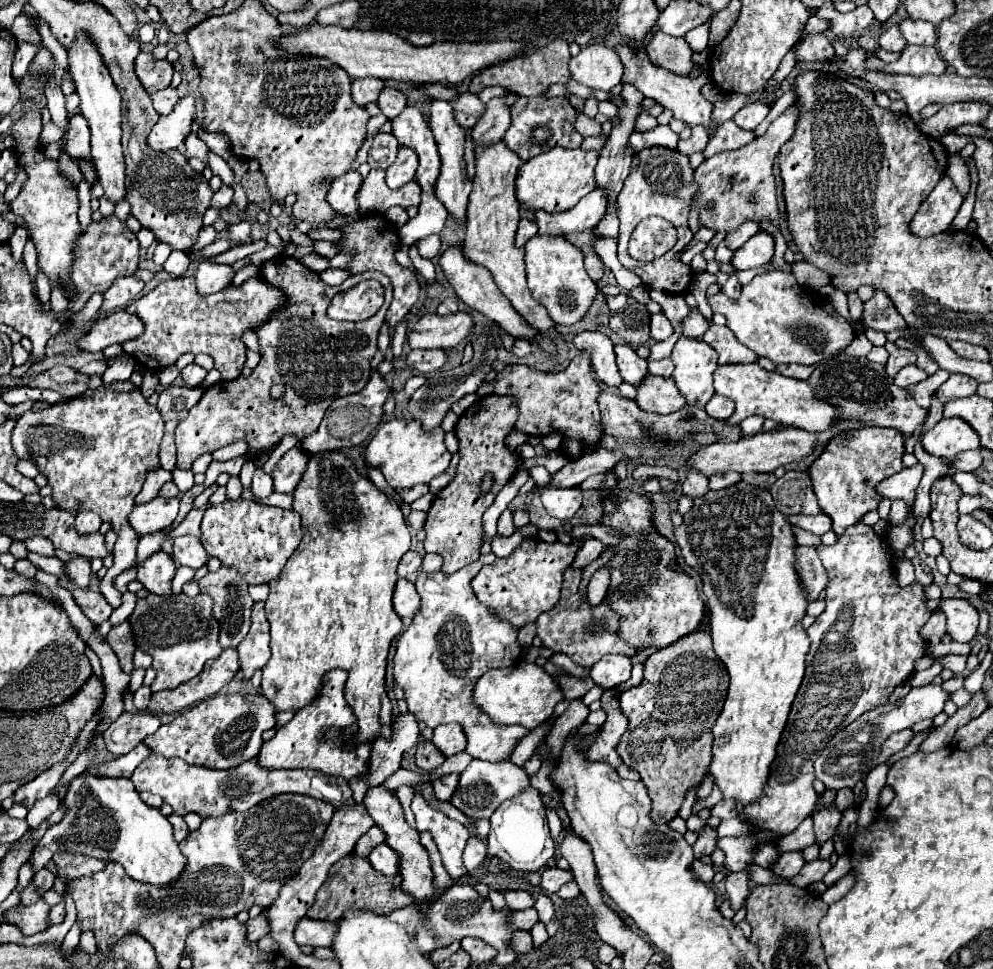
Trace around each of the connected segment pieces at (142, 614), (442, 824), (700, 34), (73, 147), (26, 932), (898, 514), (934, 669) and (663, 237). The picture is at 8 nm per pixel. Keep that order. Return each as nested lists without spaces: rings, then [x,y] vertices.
[[[149,594],[147,598],[137,600],[129,622],[133,626],[137,648],[153,656],[153,670],[157,672],[157,678],[151,684],[153,692],[173,690],[175,686],[195,678],[207,660],[219,658],[223,652],[217,636],[219,624],[211,616],[211,598],[207,598],[207,594],[195,598],[185,594],[171,594],[167,598]]]
[[[421,794],[413,796],[411,810],[419,824],[419,830],[427,830],[433,834],[433,840],[439,846],[447,874],[451,878],[461,878],[467,872],[463,866],[461,854],[469,838],[469,830],[463,824],[447,818],[443,812],[433,810]]]
[[[703,24],[703,26],[691,30],[691,32],[685,36],[685,40],[689,42],[689,46],[691,46],[697,54],[703,52],[703,50],[707,50],[707,36],[709,36],[707,26],[709,26],[709,24]]]
[[[79,114],[73,116],[69,120],[69,130],[67,130],[67,138],[65,144],[50,143],[43,147],[45,156],[51,159],[57,159],[61,153],[77,156],[77,158],[85,158],[93,164],[93,156],[89,150],[89,126],[87,120]]]
[[[41,898],[31,906],[19,904],[19,906],[9,908],[5,918],[9,924],[17,926],[23,932],[23,936],[33,936],[37,932],[45,932],[51,926],[49,912],[51,912],[51,906]]]
[[[893,500],[893,506],[891,506],[891,526],[895,524],[903,524],[905,518],[907,518],[907,504],[903,500]]]
[[[935,662],[929,670],[923,670],[923,672],[915,672],[907,682],[909,682],[909,686],[911,688],[919,688],[919,686],[925,686],[925,684],[931,684],[933,682],[933,678],[935,676],[939,676],[939,672],[941,672],[943,668],[939,666],[939,662]]]
[[[645,218],[631,234],[629,254],[639,262],[653,262],[677,242],[677,230],[663,218]]]

